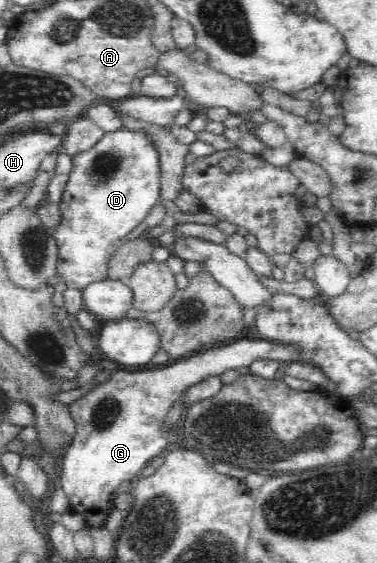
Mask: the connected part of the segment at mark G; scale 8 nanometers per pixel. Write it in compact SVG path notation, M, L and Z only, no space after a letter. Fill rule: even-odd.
M262 339L236 340L221 348L194 354L190 359L166 368L142 373L114 370L107 382L96 385L85 396L73 401L69 412L75 421L75 434L63 457L60 483L69 499L69 510L83 516L86 530L105 525L122 481L139 478L148 461L170 448L164 419L170 407L189 387L210 375L220 377L225 371L249 367L262 359L288 365L301 359L301 349L296 344Z

